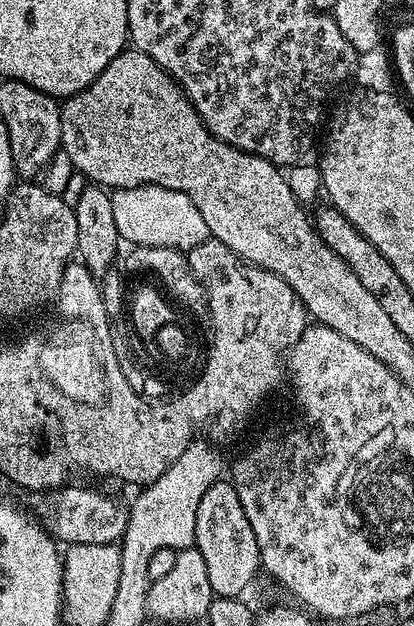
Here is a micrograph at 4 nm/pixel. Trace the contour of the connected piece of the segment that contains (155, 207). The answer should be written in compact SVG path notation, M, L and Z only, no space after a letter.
M138 186L115 190L111 200L116 230L124 243L186 252L209 237L205 220L201 212L197 212L197 204L193 204L185 192L173 192L160 186Z

